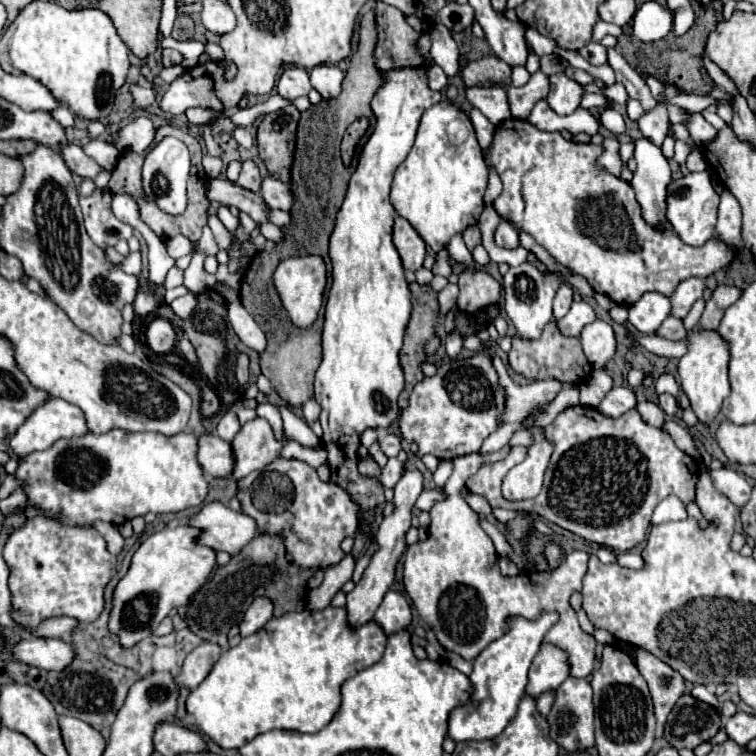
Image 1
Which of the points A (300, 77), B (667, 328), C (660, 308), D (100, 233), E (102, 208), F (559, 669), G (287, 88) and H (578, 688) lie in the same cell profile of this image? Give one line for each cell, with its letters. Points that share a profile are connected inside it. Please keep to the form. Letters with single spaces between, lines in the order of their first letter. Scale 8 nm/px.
A G
B
C
D E
F
H

